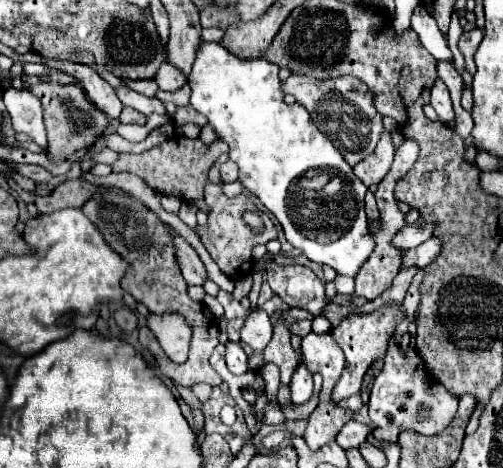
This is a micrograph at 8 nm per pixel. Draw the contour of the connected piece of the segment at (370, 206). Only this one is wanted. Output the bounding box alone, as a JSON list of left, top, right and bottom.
[365,192,379,222]

